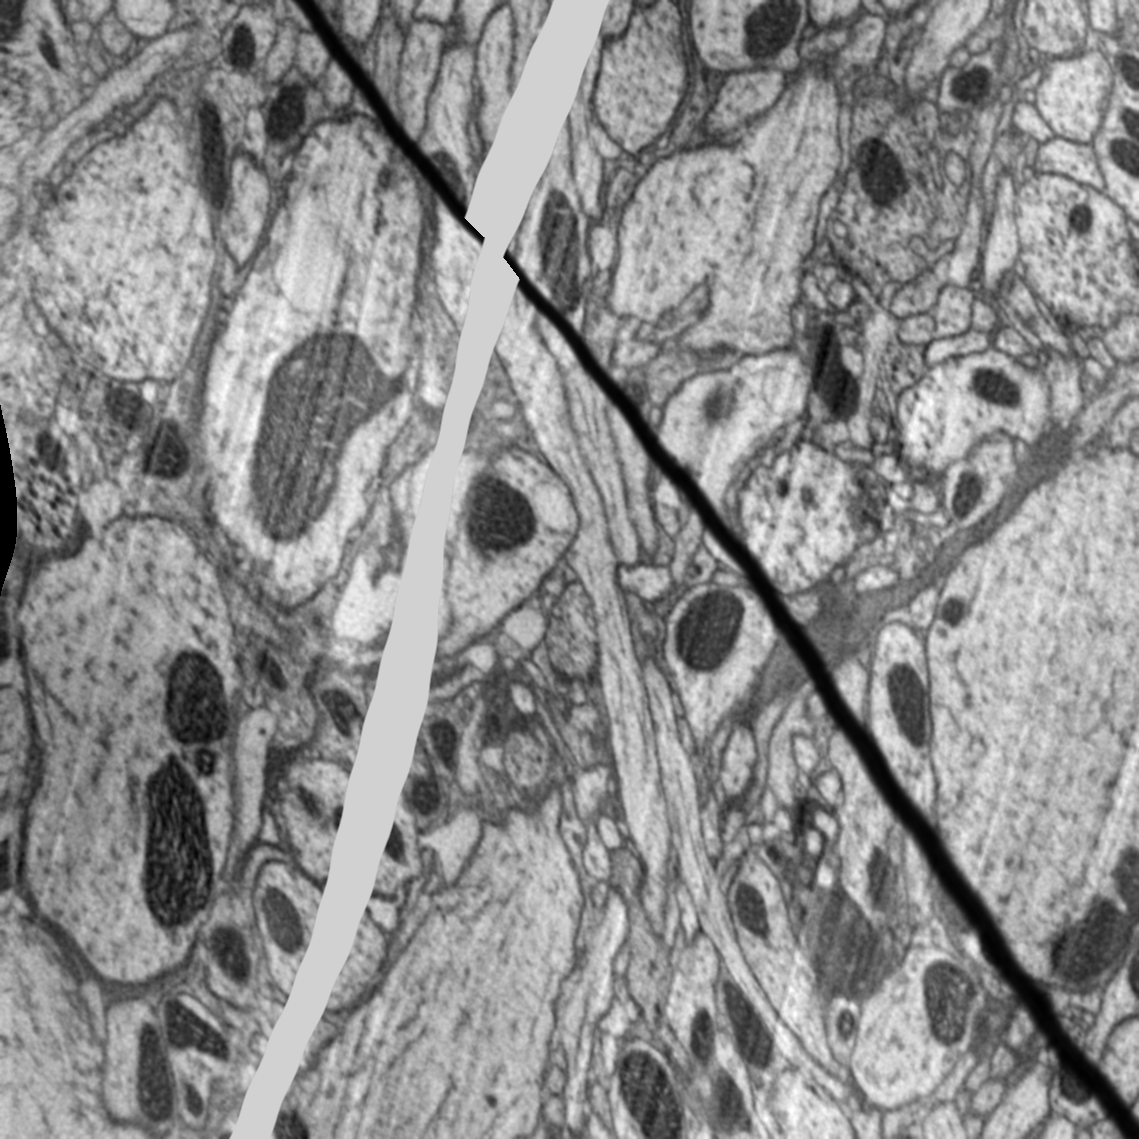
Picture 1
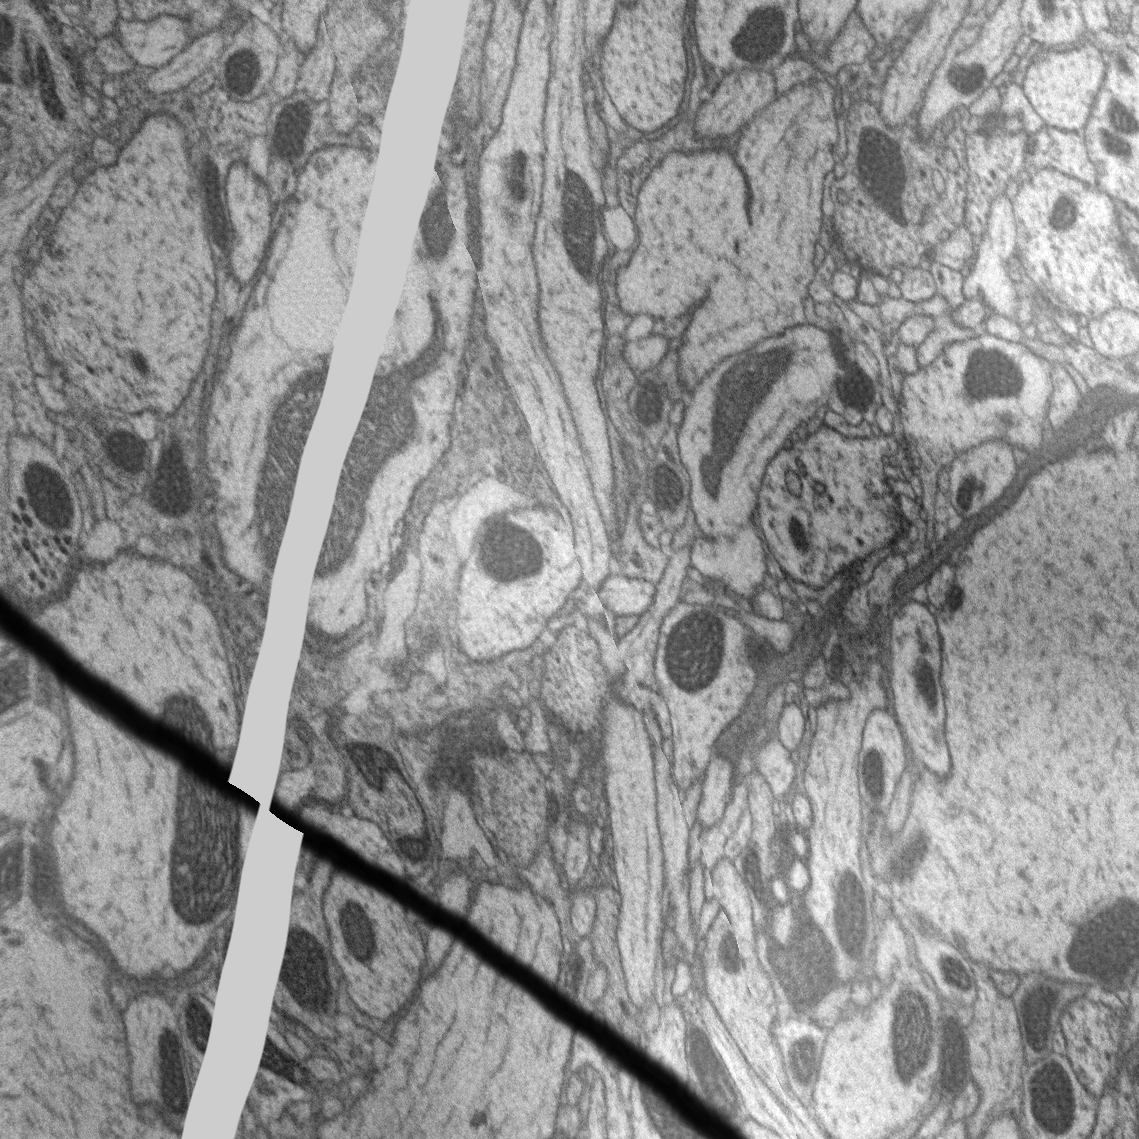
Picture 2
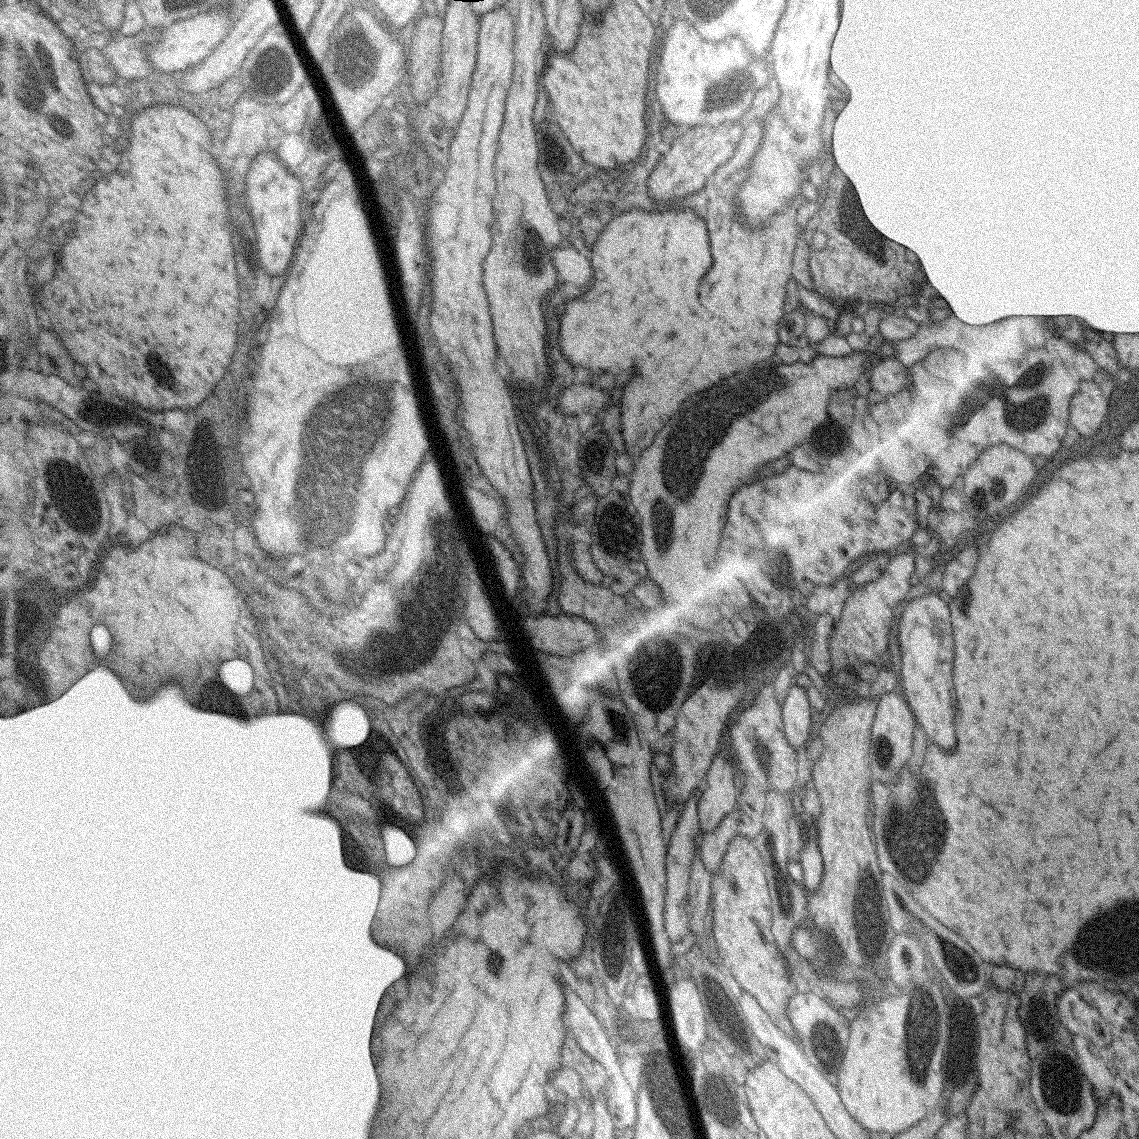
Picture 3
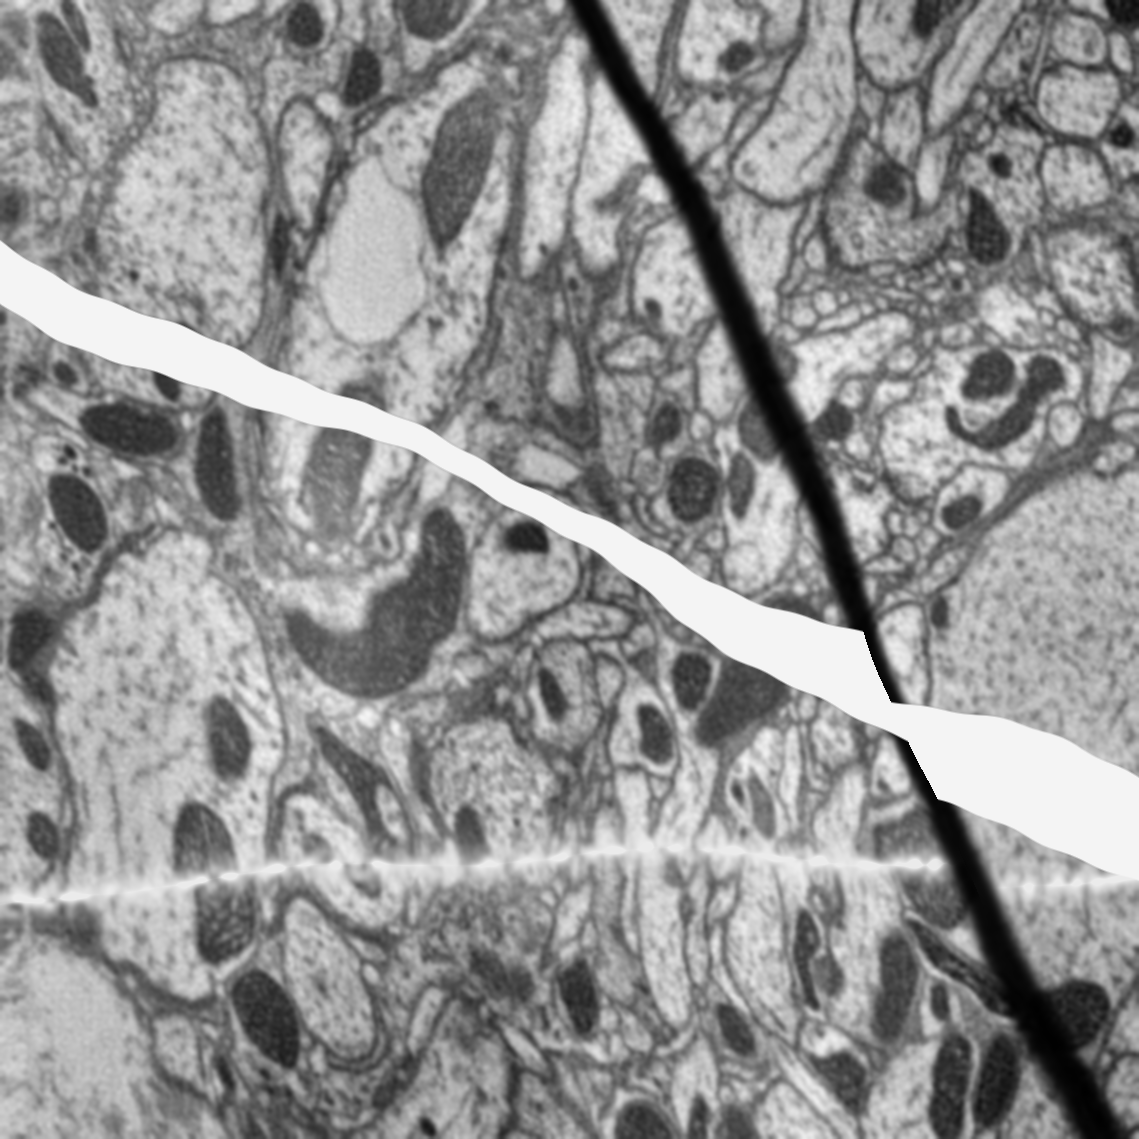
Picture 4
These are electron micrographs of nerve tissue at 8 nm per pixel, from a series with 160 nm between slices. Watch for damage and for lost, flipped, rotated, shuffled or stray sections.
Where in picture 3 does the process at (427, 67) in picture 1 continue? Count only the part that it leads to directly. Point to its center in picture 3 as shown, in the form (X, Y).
(459, 54)

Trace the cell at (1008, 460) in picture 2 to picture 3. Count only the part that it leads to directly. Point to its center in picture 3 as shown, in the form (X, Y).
(1001, 475)

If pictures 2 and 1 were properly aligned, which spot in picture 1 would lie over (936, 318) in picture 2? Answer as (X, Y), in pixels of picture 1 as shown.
(946, 338)

